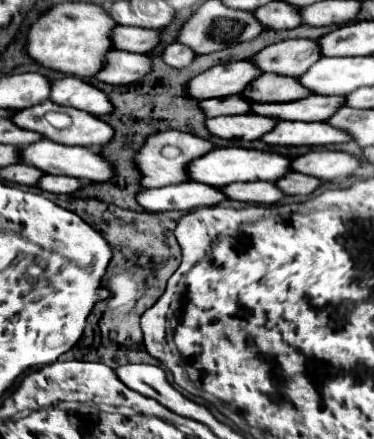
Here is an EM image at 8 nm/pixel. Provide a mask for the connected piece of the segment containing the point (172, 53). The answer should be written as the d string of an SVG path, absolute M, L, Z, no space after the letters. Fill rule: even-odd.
M171 43L163 49L163 61L171 67L187 67L191 61L195 59L195 53L191 53L191 49L187 49L185 45L177 45Z

